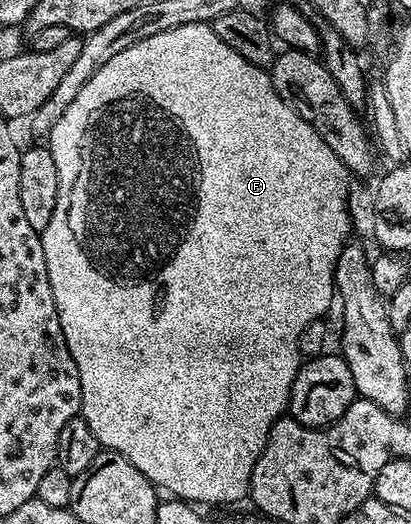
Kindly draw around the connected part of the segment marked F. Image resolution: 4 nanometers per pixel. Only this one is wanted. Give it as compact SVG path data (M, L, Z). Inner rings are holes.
M197 22L197 23L196 23L196 24L180 24L180 28L168 28L168 32L160 32L160 33L159 33L159 34L157 34L157 35L156 35L156 36L148 36L148 40L140 40L140 44L132 44L132 48L124 48L124 52L120 52L120 53L119 53L119 54L118 54L118 55L117 55L117 56L112 56L112 60L108 60L108 64L104 64L104 68L100 68L100 72L96 72L96 76L92 76L92 80L88 80L88 84L84 84L84 88L80 88L80 92L76 92L76 100L72 100L72 104L68 104L68 112L64 112L64 116L60 116L60 120L56 120L56 128L52 128L52 132L51 132L51 133L50 133L50 135L48 135L48 148L49 148L49 150L50 150L50 151L51 151L51 152L52 152L52 160L56 160L56 172L57 172L57 173L58 173L58 175L60 175L60 192L56 192L56 209L55 209L55 210L54 210L54 211L52 211L52 220L48 220L48 228L44 228L44 229L43 229L43 230L41 230L41 231L40 231L40 233L41 233L41 235L42 235L42 247L43 247L43 248L44 248L44 260L45 260L45 261L46 261L46 263L47 263L47 264L48 264L48 280L49 280L49 281L50 281L50 283L51 283L51 284L52 284L52 300L53 300L53 301L54 301L54 303L55 303L55 304L56 304L56 312L57 312L57 313L58 313L58 315L59 315L59 316L60 316L60 328L61 328L61 329L62 329L62 331L63 331L63 332L64 332L64 340L65 340L65 341L66 341L66 343L67 343L67 344L68 344L68 352L72 352L72 360L76 360L76 372L77 372L77 373L78 373L78 375L79 375L79 376L80 376L80 392L81 392L81 393L82 393L82 408L81 408L81 411L80 411L80 417L82 417L82 419L84 419L84 421L85 421L85 422L86 422L86 423L87 423L87 424L88 424L88 428L92 428L92 432L96 432L96 440L97 440L97 441L98 441L98 444L99 444L99 447L102 447L102 448L105 448L105 449L108 449L108 450L115 450L115 451L116 451L116 452L120 452L120 456L124 456L124 457L125 457L125 458L127 458L127 459L128 459L128 461L129 461L129 462L130 462L130 463L132 463L132 464L133 464L133 466L135 466L135 467L136 467L136 468L140 468L140 472L141 472L141 473L142 473L142 475L144 475L144 477L146 477L146 479L148 479L148 480L149 480L149 481L150 481L150 483L151 483L151 484L152 484L152 485L154 485L154 486L155 486L155 487L156 487L156 488L157 488L157 489L158 489L158 490L159 490L159 491L162 491L162 492L165 492L165 490L167 490L167 492L168 492L168 493L170 493L170 494L167 494L167 495L170 495L170 496L173 496L173 497L174 497L174 498L175 498L175 499L178 499L178 500L181 500L181 501L184 501L184 502L188 502L188 503L191 503L191 504L199 504L199 503L198 503L198 502L207 502L207 504L208 504L208 505L210 505L210 506L226 506L226 505L228 505L228 504L229 504L229 502L238 502L238 501L240 501L240 500L241 500L241 498L243 498L243 499L245 499L245 498L246 498L246 497L247 497L247 495L249 495L249 493L250 493L250 477L251 477L251 476L252 476L252 468L256 468L256 460L260 460L260 452L264 452L264 444L265 444L265 443L266 443L266 441L267 441L267 440L268 440L268 432L269 432L269 431L270 431L270 429L271 429L271 428L272 428L272 424L273 424L273 423L274 423L274 422L275 422L275 420L276 420L276 419L277 419L277 418L281 418L281 417L283 417L283 415L285 415L285 414L286 414L286 413L287 413L287 410L288 410L288 407L289 407L289 404L290 404L290 393L291 393L291 392L292 392L292 384L293 384L293 383L294 383L294 381L295 381L295 380L296 380L296 376L297 376L297 375L298 375L298 368L299 368L299 365L300 365L300 353L299 353L299 351L298 351L298 341L299 341L299 340L300 340L300 338L301 338L301 334L302 334L302 333L303 333L303 332L304 332L304 330L305 330L305 329L306 329L306 328L308 328L308 326L309 326L309 325L310 325L310 324L312 324L312 323L313 323L313 322L316 322L316 321L319 321L319 319L321 319L321 318L322 318L322 317L323 317L323 315L322 315L322 313L324 313L324 312L325 312L325 310L326 310L326 309L328 309L328 308L329 308L329 306L330 306L330 305L332 305L332 304L333 304L333 305L335 305L335 302L336 302L336 291L335 291L335 288L334 288L334 269L335 269L335 268L336 268L336 260L337 260L337 259L338 259L338 257L339 257L339 256L340 256L340 252L341 252L341 251L342 251L342 249L343 249L343 248L345 248L345 246L346 246L346 245L348 245L348 239L349 239L349 238L346 238L346 237L348 237L348 236L349 236L349 234L350 234L350 206L349 206L349 204L348 204L348 203L346 203L346 201L348 201L348 200L349 200L349 198L350 198L350 190L349 190L349 188L348 188L348 187L346 187L346 178L347 178L347 179L348 179L348 171L347 171L347 168L346 168L346 165L344 165L344 163L342 163L342 162L341 162L341 160L339 160L339 159L338 159L338 157L337 157L337 156L336 156L336 152L332 152L332 148L328 148L328 144L324 144L324 140L320 140L320 136L319 136L319 135L318 135L318 134L317 134L317 133L316 133L316 131L314 131L314 130L313 130L313 129L312 129L312 127L311 127L311 126L310 126L310 125L309 125L309 124L308 124L308 123L307 123L307 122L306 122L306 121L305 121L305 120L303 120L303 119L302 119L302 118L301 118L301 116L300 116L300 115L298 115L298 113L296 113L296 111L294 111L294 109L293 109L293 108L291 108L291 106L290 106L290 105L288 105L288 103L286 103L286 101L285 101L285 100L284 100L284 99L283 99L283 98L282 98L282 97L280 97L280 96L279 96L279 94L278 94L278 93L277 93L277 92L276 92L276 88L275 88L275 87L274 87L274 85L273 85L273 84L272 84L272 80L271 80L271 79L270 79L270 76L269 76L269 73L267 73L267 71L266 71L266 70L265 70L265 69L263 69L263 67L260 67L260 66L257 66L257 65L256 65L256 64L248 64L248 60L244 60L244 56L240 56L240 52L232 52L232 48L228 48L228 44L224 44L224 40L220 40L220 36L216 36L216 32L215 32L215 31L214 31L214 27L213 27L213 25L210 25L210 24L207 24L207 23L204 23L204 22Z

